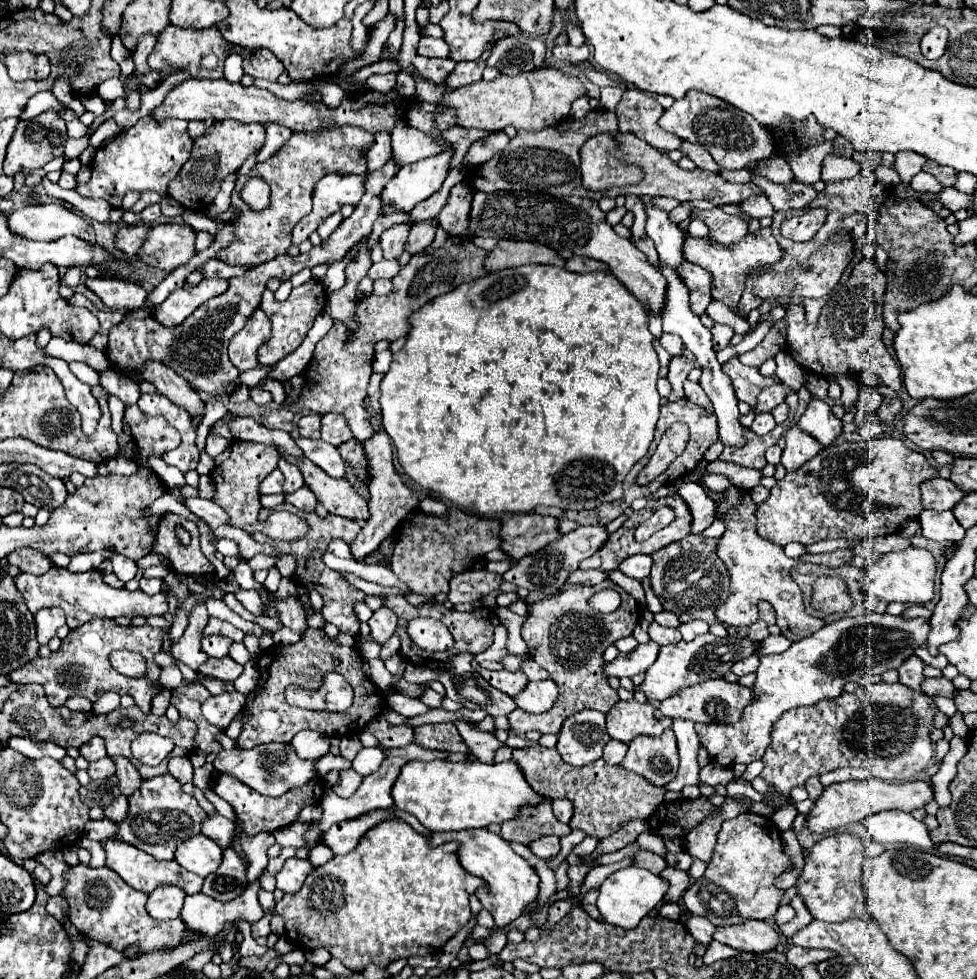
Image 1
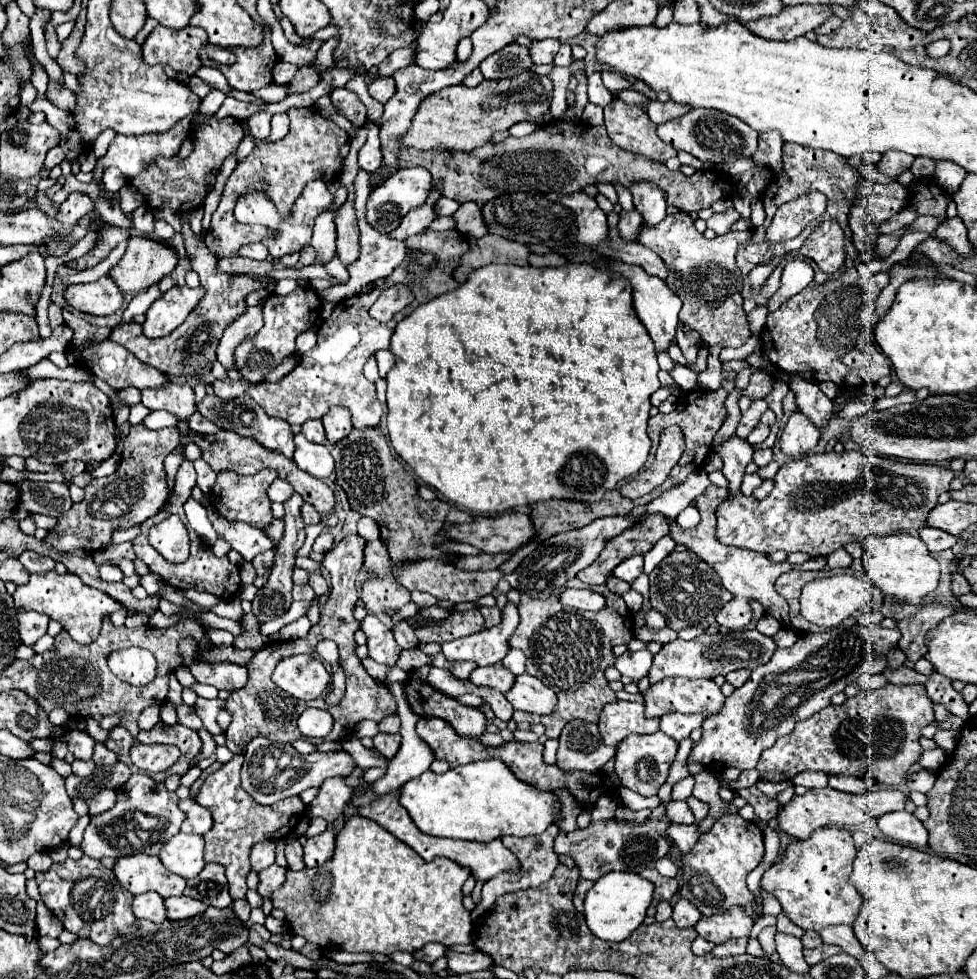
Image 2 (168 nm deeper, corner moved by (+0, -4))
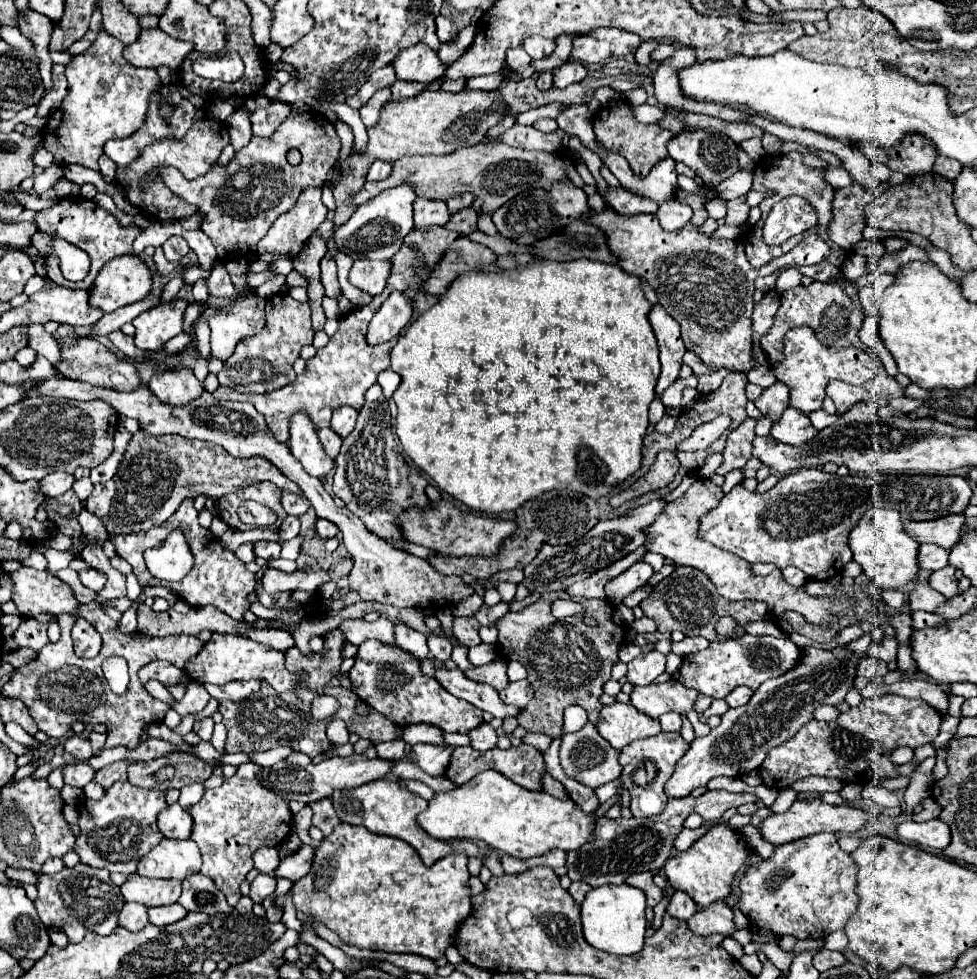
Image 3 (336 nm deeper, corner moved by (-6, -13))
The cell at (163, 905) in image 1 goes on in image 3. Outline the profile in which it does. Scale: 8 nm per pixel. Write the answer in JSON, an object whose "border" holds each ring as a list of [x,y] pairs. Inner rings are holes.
{"border":[[[125,904],[121,914],[119,914],[119,926],[131,930],[131,932],[139,932],[149,924],[149,914],[147,914],[147,906],[141,904]]]}

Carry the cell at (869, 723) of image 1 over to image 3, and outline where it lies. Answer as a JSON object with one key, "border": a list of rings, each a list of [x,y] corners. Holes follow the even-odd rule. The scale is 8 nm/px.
{"border":[[[897,694],[874,696],[841,713],[833,724],[833,730],[827,722],[807,722],[795,738],[771,750],[759,768],[759,774],[763,784],[773,790],[789,788],[793,782],[807,776],[831,776],[845,784],[867,786],[873,780],[895,778],[899,766],[891,762],[891,752],[899,746],[915,750],[931,742],[939,734],[939,726],[941,714],[921,698],[905,698]]]}

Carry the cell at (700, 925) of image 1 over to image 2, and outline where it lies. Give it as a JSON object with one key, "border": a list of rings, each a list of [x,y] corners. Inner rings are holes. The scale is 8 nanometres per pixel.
{"border":[[[679,897],[675,903],[673,903],[673,915],[671,919],[679,925],[679,927],[693,927],[699,919],[701,919],[701,913],[697,911],[697,907],[693,903],[689,903],[687,899]]]}

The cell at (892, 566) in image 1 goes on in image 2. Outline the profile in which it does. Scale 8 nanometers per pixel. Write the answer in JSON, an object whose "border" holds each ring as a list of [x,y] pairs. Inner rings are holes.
{"border":[[[897,531],[889,535],[869,535],[861,541],[863,545],[863,565],[871,581],[883,591],[883,595],[893,601],[921,605],[923,597],[937,587],[939,581],[939,563],[931,557],[925,543],[911,533]]]}

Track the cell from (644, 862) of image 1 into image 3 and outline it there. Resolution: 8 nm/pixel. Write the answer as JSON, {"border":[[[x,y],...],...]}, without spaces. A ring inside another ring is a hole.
{"border":[[[705,792],[701,798],[687,796],[687,798],[671,798],[667,800],[667,808],[659,816],[651,818],[617,818],[615,822],[609,818],[599,818],[595,822],[593,830],[593,840],[583,844],[577,850],[567,852],[567,870],[571,880],[583,880],[591,884],[593,888],[603,886],[603,884],[623,884],[629,876],[629,866],[631,874],[637,872],[653,872],[659,874],[659,870],[665,866],[669,856],[673,854],[673,842],[677,834],[683,830],[683,822],[689,814],[699,814],[705,820],[719,820],[725,810],[729,808],[739,808],[741,804],[755,802],[757,796],[753,794],[731,794],[731,792]]]}

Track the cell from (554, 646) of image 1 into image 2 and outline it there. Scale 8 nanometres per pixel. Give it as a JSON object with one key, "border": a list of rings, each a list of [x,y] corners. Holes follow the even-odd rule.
{"border":[[[577,578],[569,579],[566,584],[567,587],[563,586],[553,591],[547,601],[521,595],[521,601],[517,605],[521,621],[515,633],[509,637],[509,645],[521,649],[527,655],[527,663],[525,663],[527,673],[539,677],[541,681],[545,681],[545,685],[555,689],[559,699],[551,715],[539,717],[539,715],[517,711],[513,713],[513,719],[517,723],[545,725],[545,735],[549,739],[557,739],[565,723],[569,723],[571,719],[597,723],[603,705],[617,701],[615,693],[607,685],[605,669],[615,663],[613,647],[621,643],[629,643],[633,639],[633,615],[627,609],[621,595],[611,593],[606,585],[588,586]],[[566,588],[593,589],[605,597],[605,607],[595,613],[565,607],[559,603],[558,598],[559,593]]]}

